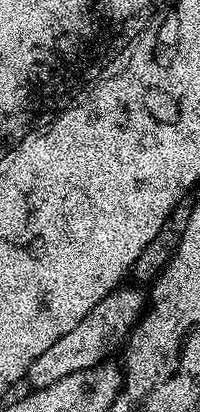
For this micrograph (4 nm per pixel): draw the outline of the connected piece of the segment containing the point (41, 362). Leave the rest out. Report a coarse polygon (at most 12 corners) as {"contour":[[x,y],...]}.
{"contour":[[121,285],[30,365],[29,388],[111,360],[146,310]]}

